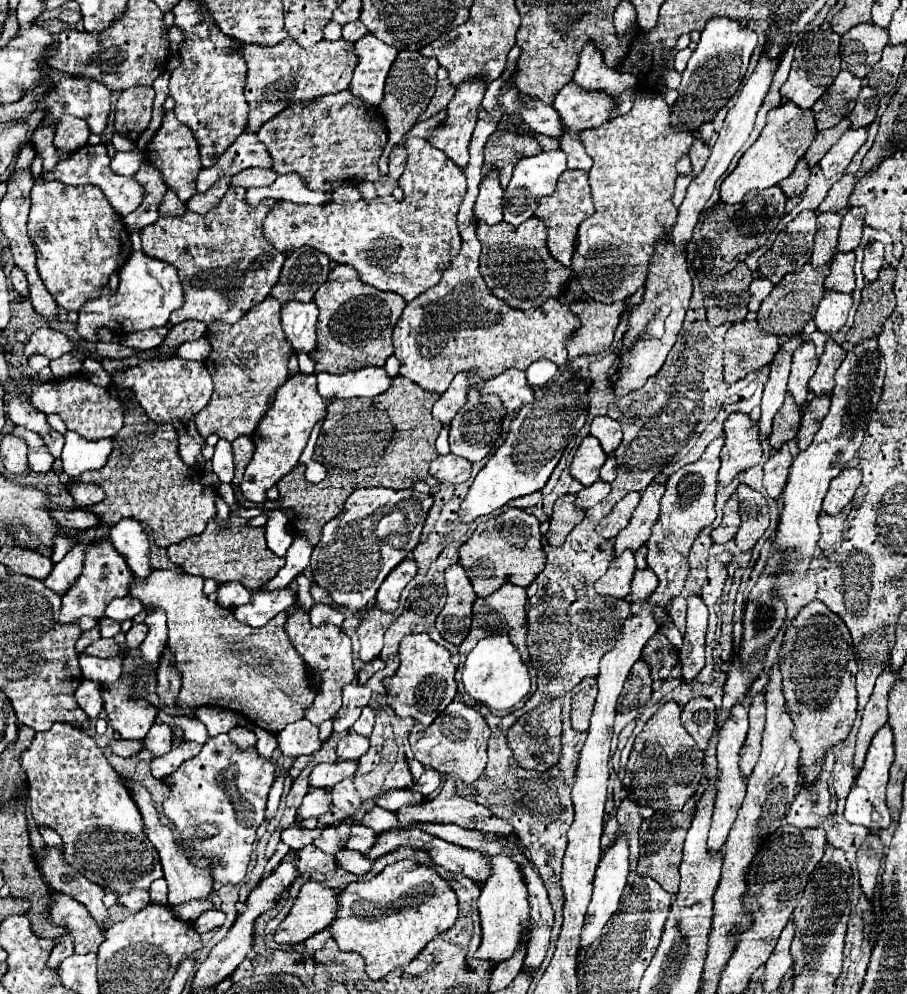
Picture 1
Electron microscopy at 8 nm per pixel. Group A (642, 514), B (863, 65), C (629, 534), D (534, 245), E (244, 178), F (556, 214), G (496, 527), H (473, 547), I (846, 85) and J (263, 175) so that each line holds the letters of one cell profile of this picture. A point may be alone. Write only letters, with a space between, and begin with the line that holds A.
A C
B
D
E J
F
G H
I

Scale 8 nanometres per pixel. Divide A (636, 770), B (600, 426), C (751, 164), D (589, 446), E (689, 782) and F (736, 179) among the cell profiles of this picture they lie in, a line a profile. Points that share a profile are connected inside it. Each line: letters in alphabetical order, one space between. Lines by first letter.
A E
B
C F
D

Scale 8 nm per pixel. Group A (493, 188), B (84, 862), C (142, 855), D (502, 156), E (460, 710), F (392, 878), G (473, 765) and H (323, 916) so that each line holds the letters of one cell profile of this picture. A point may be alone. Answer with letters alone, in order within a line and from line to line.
A
B C
D
E G
F
H

